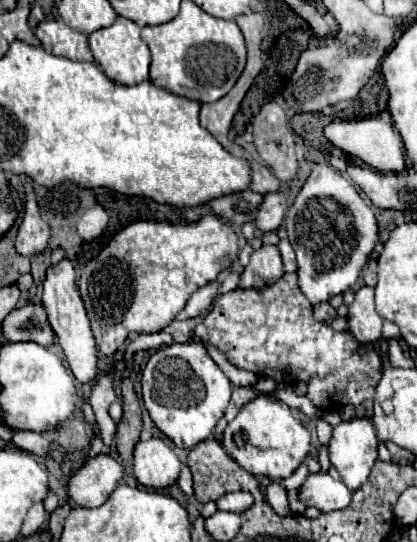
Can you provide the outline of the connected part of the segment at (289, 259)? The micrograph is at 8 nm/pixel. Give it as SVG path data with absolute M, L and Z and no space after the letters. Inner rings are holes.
M281 240L281 242L279 242L279 250L281 250L281 256L283 256L285 272L295 272L295 270L297 270L297 264L295 264L295 252L293 252L289 240Z

